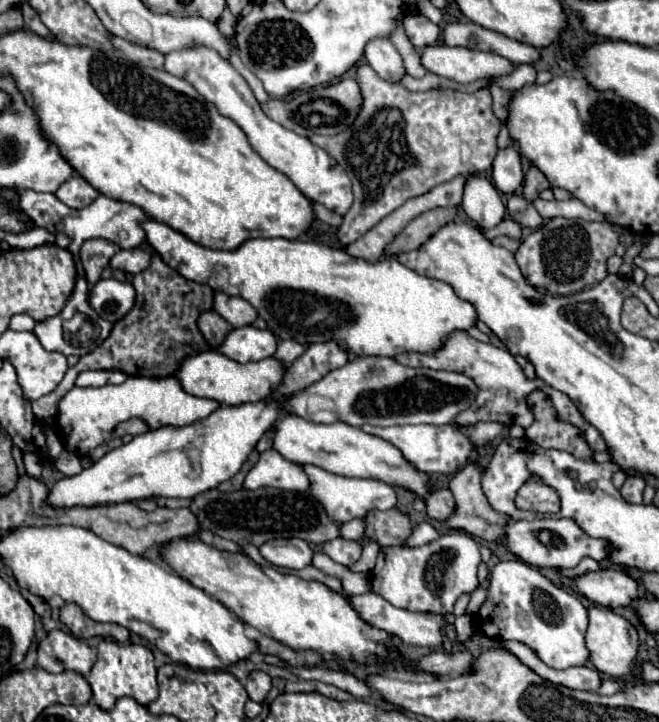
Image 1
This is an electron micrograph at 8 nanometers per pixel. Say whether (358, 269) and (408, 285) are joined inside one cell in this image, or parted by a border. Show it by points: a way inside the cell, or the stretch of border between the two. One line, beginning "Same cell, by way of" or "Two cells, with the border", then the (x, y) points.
Same cell, by way of (383, 278)

